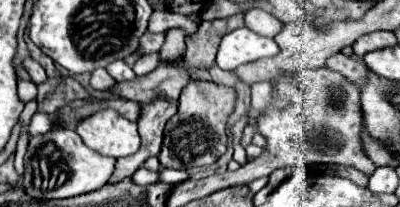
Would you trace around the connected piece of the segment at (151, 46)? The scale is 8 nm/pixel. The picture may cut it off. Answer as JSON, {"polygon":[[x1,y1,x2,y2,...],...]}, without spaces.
{"polygon":[[146,32,142,38,140,38,140,44,136,48,136,54,138,56,146,56,146,54,152,54,152,52,158,52,164,44,164,32,160,34,150,34]]}

